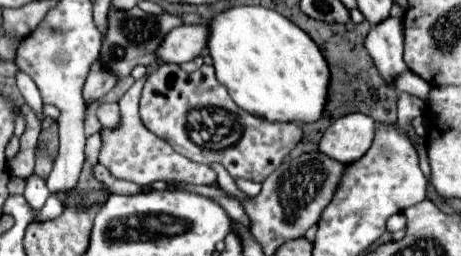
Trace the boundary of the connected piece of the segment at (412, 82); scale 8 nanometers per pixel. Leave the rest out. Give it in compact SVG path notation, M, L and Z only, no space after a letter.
M407 70L403 76L397 76L397 78L393 80L393 88L395 88L397 92L409 92L409 94L415 94L415 96L419 96L421 100L425 100L431 86L429 86L425 80L421 80L419 76L415 76L411 70Z

